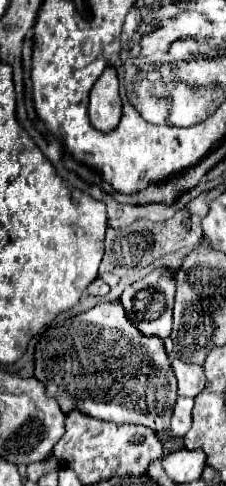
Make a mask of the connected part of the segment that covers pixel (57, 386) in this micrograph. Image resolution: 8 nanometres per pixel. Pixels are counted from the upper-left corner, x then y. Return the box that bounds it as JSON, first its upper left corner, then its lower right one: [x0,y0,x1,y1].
[35,302,177,432]

